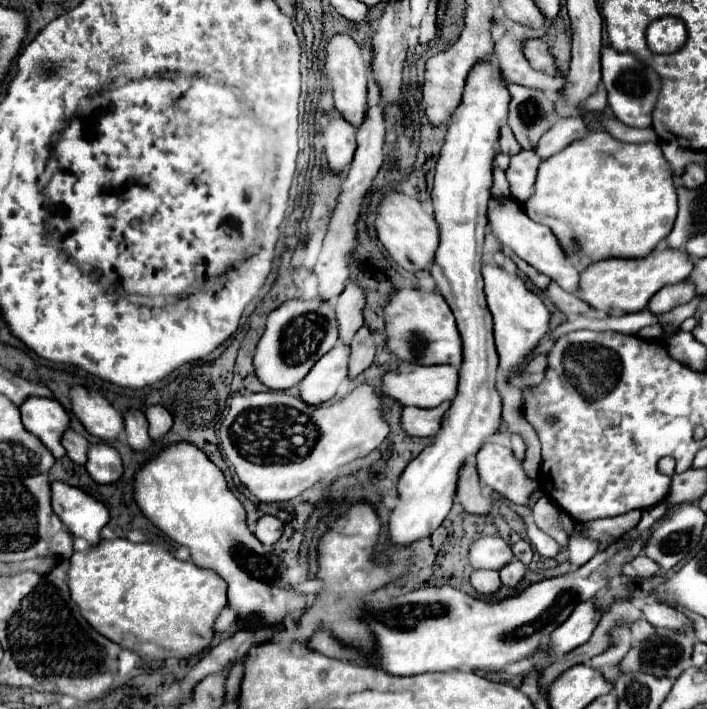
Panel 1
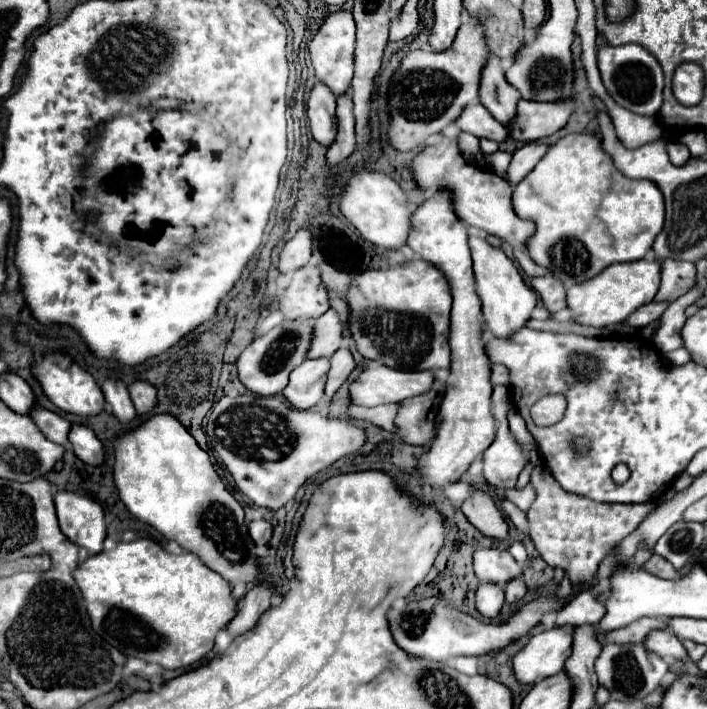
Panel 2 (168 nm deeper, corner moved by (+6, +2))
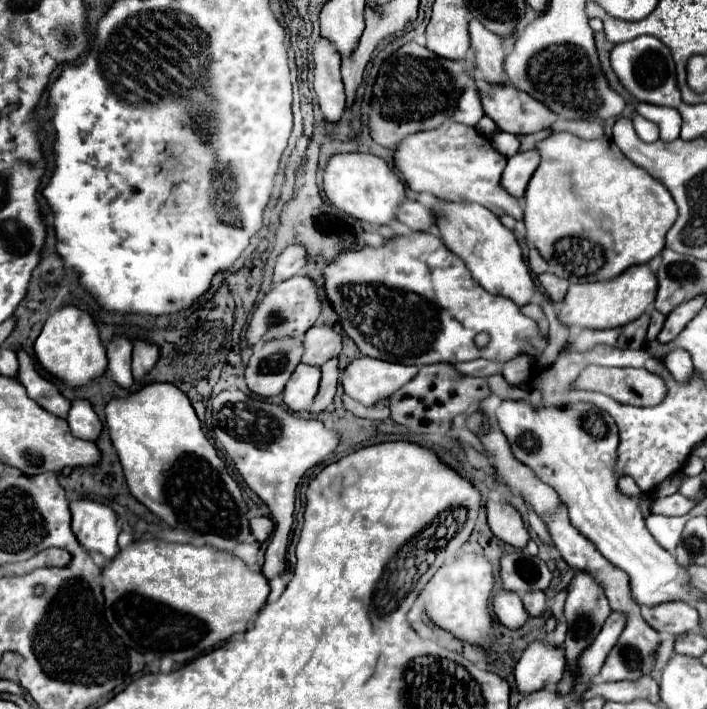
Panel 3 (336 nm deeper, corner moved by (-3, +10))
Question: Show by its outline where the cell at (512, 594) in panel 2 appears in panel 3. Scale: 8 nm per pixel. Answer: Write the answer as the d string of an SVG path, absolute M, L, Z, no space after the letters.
M526 593L522 597L526 611L530 613L530 617L542 617L546 611L546 595L544 593Z

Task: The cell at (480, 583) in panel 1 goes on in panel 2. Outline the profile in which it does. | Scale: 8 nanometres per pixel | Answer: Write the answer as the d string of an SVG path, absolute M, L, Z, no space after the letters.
M481 581L477 585L475 597L477 597L477 611L489 619L495 619L501 611L501 605L505 603L503 587L499 583L491 583L491 581Z

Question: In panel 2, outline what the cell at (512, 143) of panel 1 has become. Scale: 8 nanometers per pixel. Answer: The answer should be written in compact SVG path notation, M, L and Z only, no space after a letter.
M481 103L469 105L469 109L465 109L465 113L461 113L457 119L457 125L475 137L493 139L497 143L503 143L509 137L507 129Z

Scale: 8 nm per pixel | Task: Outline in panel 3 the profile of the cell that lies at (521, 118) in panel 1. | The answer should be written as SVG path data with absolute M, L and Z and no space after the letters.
M470 19L468 23L470 33L470 47L474 51L474 61L478 73L484 75L486 81L504 83L504 47L502 39L494 33L490 33L480 21Z

